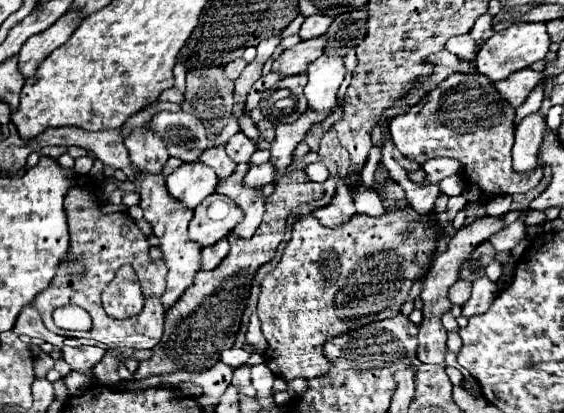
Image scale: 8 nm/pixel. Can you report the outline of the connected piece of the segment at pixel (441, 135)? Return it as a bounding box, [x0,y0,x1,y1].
[389,74,545,200]

